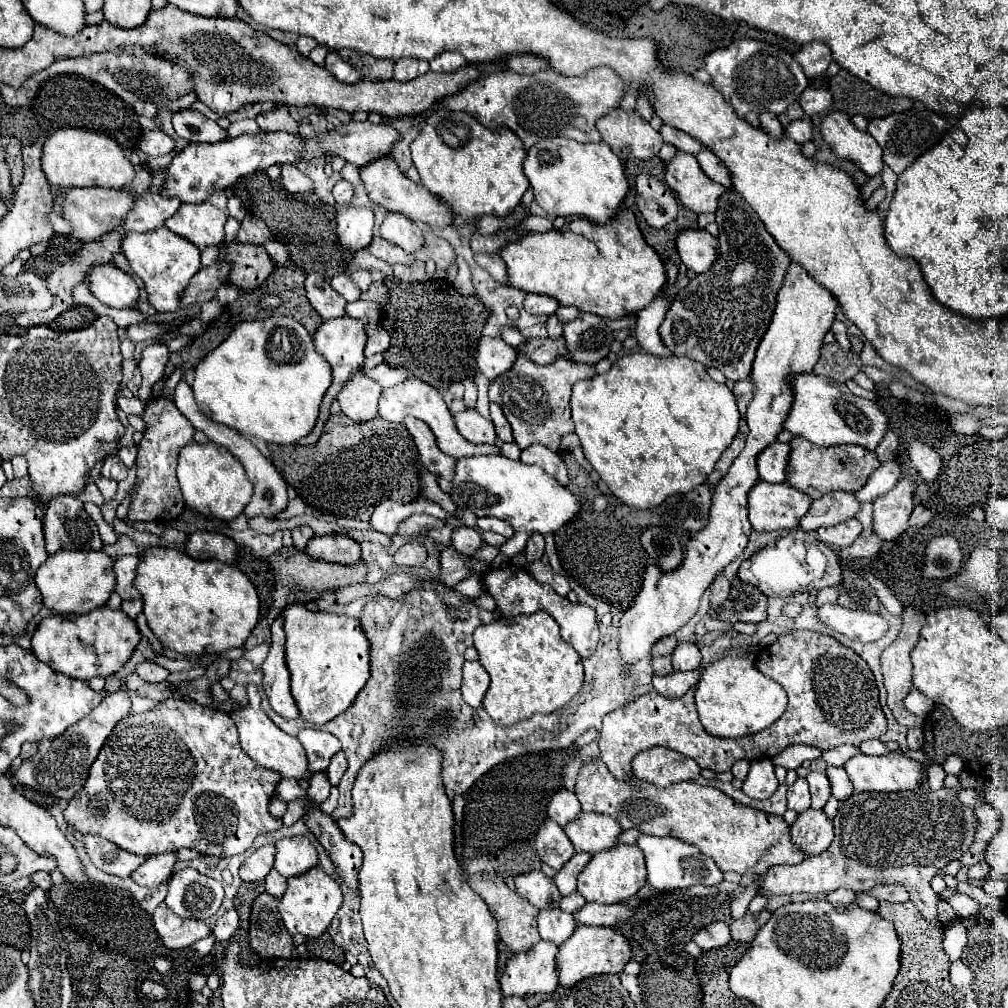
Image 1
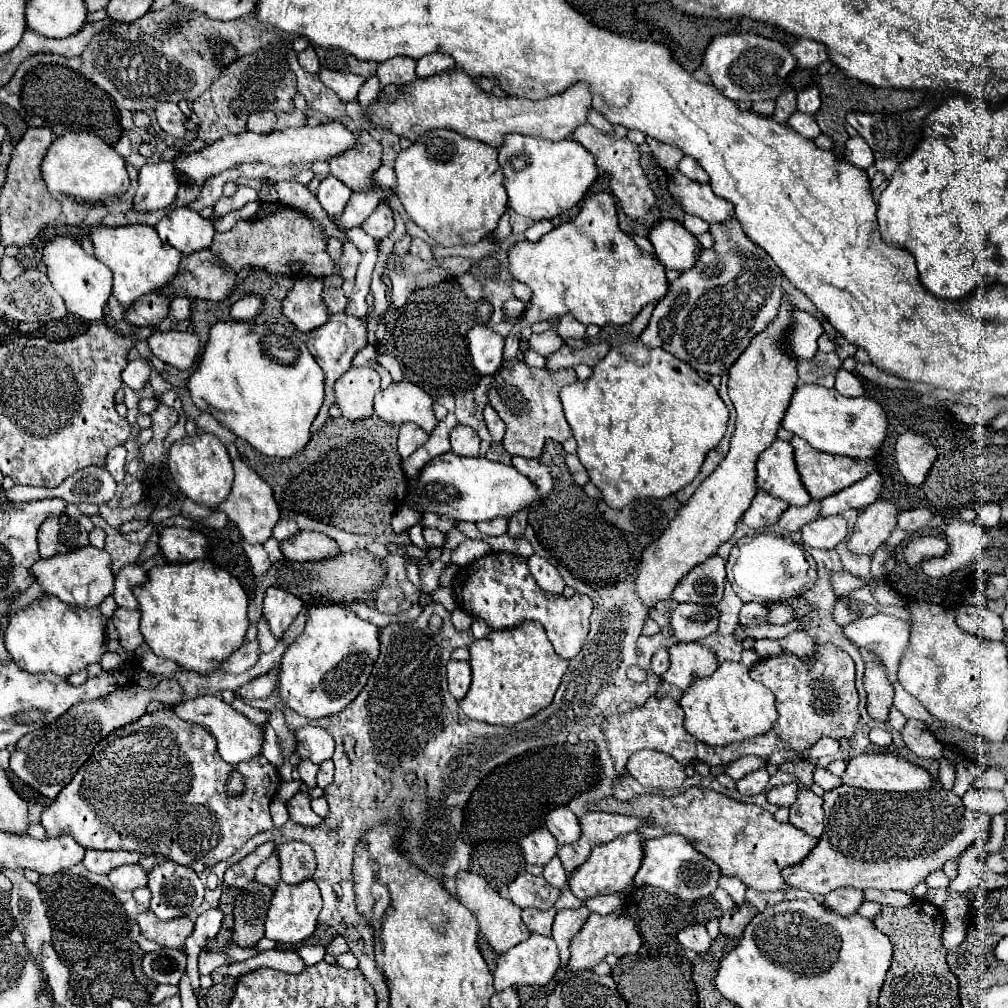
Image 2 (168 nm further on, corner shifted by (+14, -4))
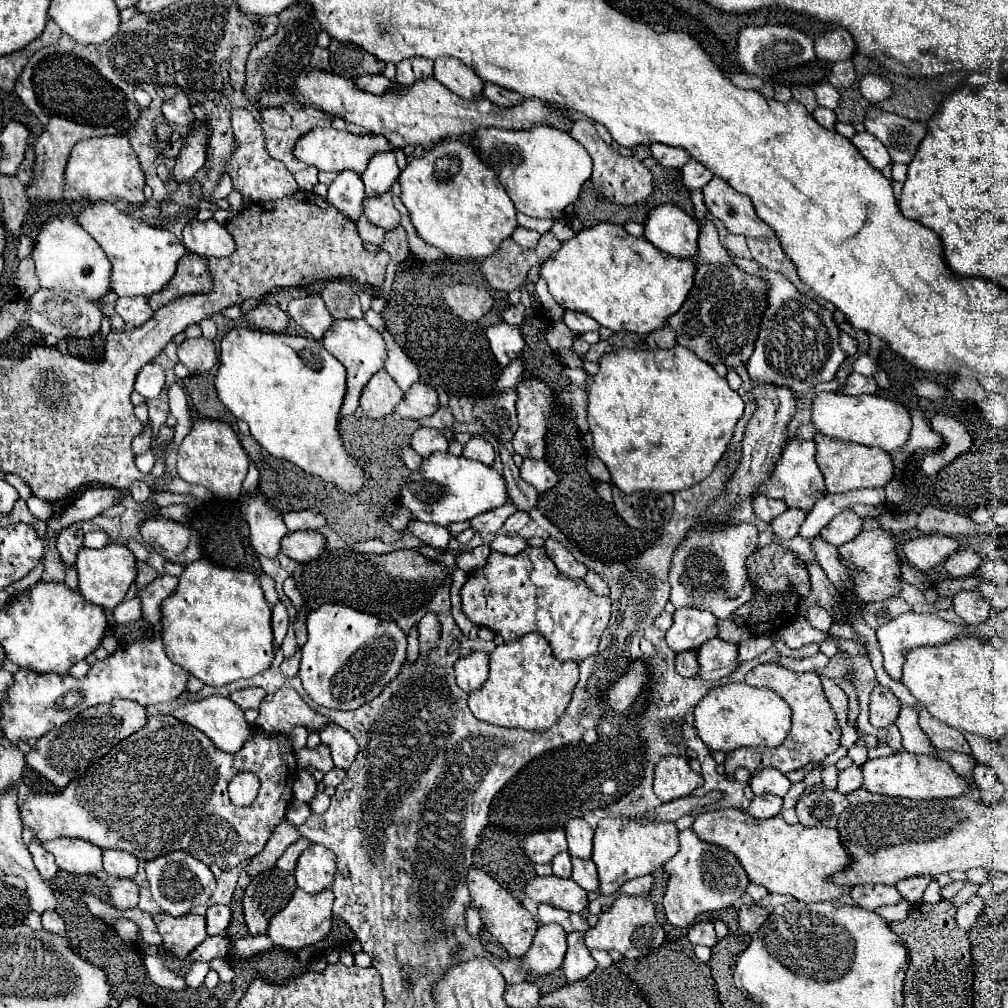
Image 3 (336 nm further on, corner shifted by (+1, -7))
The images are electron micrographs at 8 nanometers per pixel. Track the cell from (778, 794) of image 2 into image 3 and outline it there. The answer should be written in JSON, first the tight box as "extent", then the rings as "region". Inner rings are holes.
{"extent":[749,794,783,818],"region":[[[761,794],[761,796],[755,796],[751,800],[751,806],[749,806],[749,814],[755,816],[755,818],[773,818],[781,812],[781,806],[783,806],[783,798],[779,796],[773,796],[773,794]]]}

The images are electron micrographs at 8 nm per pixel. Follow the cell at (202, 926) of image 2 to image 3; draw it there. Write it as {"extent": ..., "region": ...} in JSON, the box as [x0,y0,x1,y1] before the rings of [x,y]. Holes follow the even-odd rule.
{"extent":[207,904,231,936],"region":[[[215,904],[207,910],[207,936],[223,936],[231,922],[231,908]]]}

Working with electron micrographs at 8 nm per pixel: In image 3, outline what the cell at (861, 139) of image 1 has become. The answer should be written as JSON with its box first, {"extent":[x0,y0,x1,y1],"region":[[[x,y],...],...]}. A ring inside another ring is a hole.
{"extent":[851,132,891,170],"region":[[[857,132],[851,142],[853,142],[853,146],[861,152],[861,156],[863,156],[873,168],[883,170],[883,168],[891,162],[889,152],[885,150],[885,146],[883,146],[873,134],[869,134],[869,132]]]}

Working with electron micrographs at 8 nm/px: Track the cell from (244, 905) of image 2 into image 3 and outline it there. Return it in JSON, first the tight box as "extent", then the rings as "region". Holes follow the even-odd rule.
{"extent":[243,868,295,936],"region":[[[277,868],[263,872],[261,876],[251,880],[243,896],[245,922],[251,936],[267,934],[269,920],[285,908],[285,904],[293,896],[293,890],[295,890],[293,876],[277,872]]]}

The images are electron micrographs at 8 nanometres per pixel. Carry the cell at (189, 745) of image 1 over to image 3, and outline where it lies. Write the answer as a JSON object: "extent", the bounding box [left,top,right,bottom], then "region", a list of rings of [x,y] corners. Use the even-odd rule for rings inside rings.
{"extent":[21,714,297,870],"region":[[[165,714],[149,716],[149,722],[139,732],[121,740],[111,752],[107,752],[87,772],[71,780],[63,792],[57,794],[29,794],[21,806],[23,826],[29,826],[39,842],[55,838],[81,838],[101,850],[115,848],[137,856],[139,860],[155,860],[175,850],[185,850],[199,862],[211,866],[217,864],[221,870],[231,870],[239,862],[259,854],[273,830],[281,820],[289,802],[293,800],[293,782],[297,776],[297,762],[289,748],[287,736],[255,736],[237,754],[221,752],[213,748],[213,742],[197,728]],[[237,772],[255,772],[261,780],[255,802],[247,808],[237,808],[227,796],[227,784]]]}

